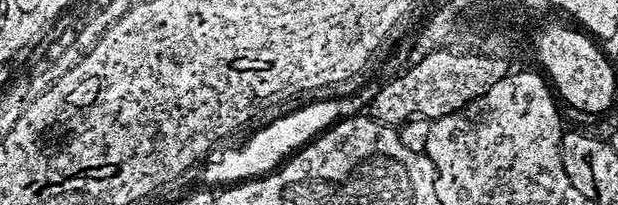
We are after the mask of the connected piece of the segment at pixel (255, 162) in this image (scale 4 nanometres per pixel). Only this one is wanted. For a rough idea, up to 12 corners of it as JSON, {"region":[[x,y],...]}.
{"region":[[378,83],[319,100],[208,159],[202,183],[230,186],[275,171],[316,136],[377,98]]}

